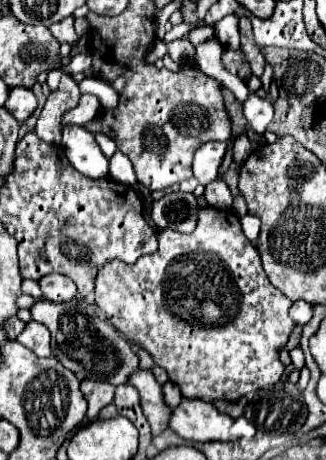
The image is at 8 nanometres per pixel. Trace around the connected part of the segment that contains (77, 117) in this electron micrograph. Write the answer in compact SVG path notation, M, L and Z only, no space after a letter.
M83 95L81 101L79 101L79 105L75 107L75 111L69 111L69 113L63 117L63 125L67 125L67 123L85 125L85 123L87 123L89 119L93 119L99 111L101 111L101 103L99 103L99 105L97 105L97 103L89 105L89 103L87 103L87 95Z

